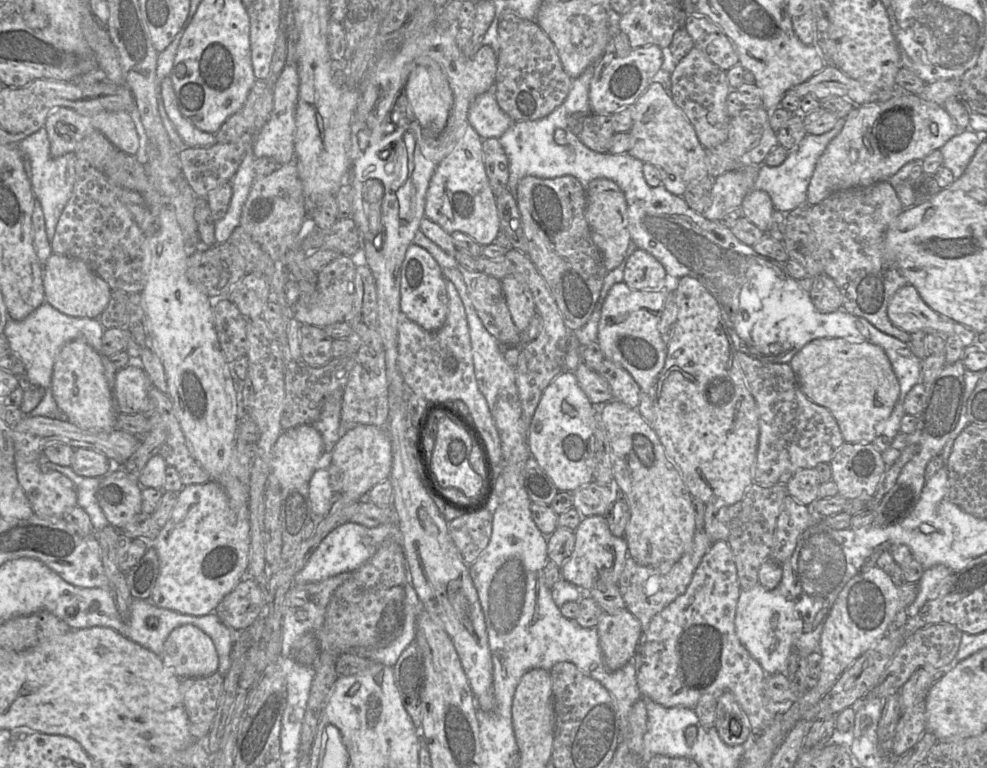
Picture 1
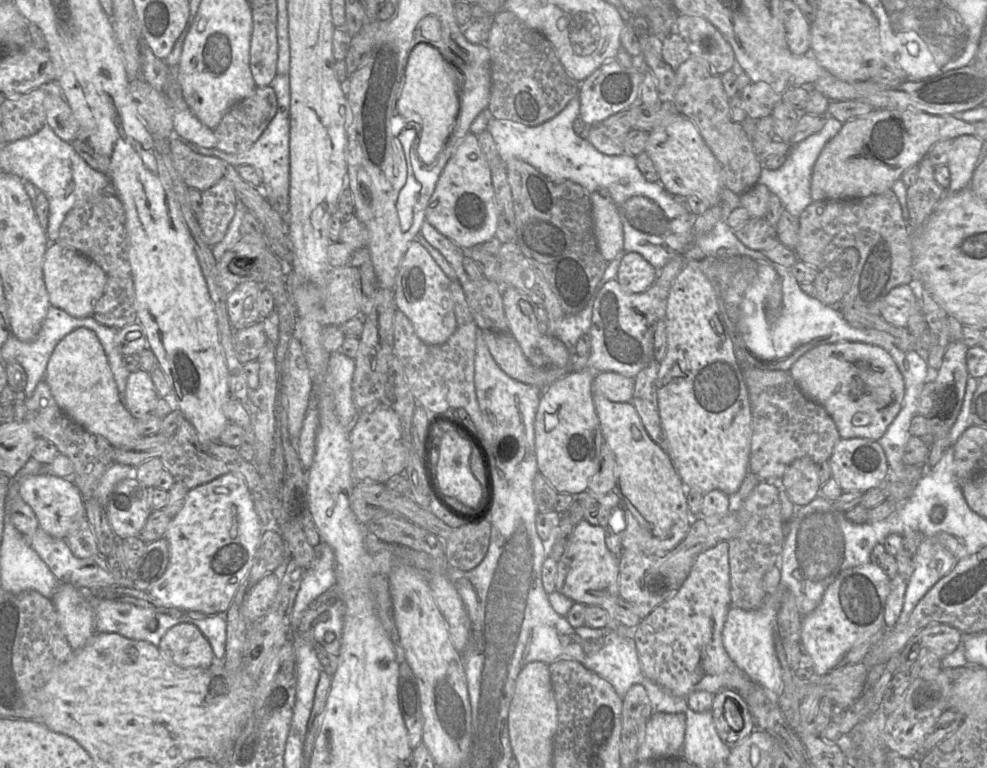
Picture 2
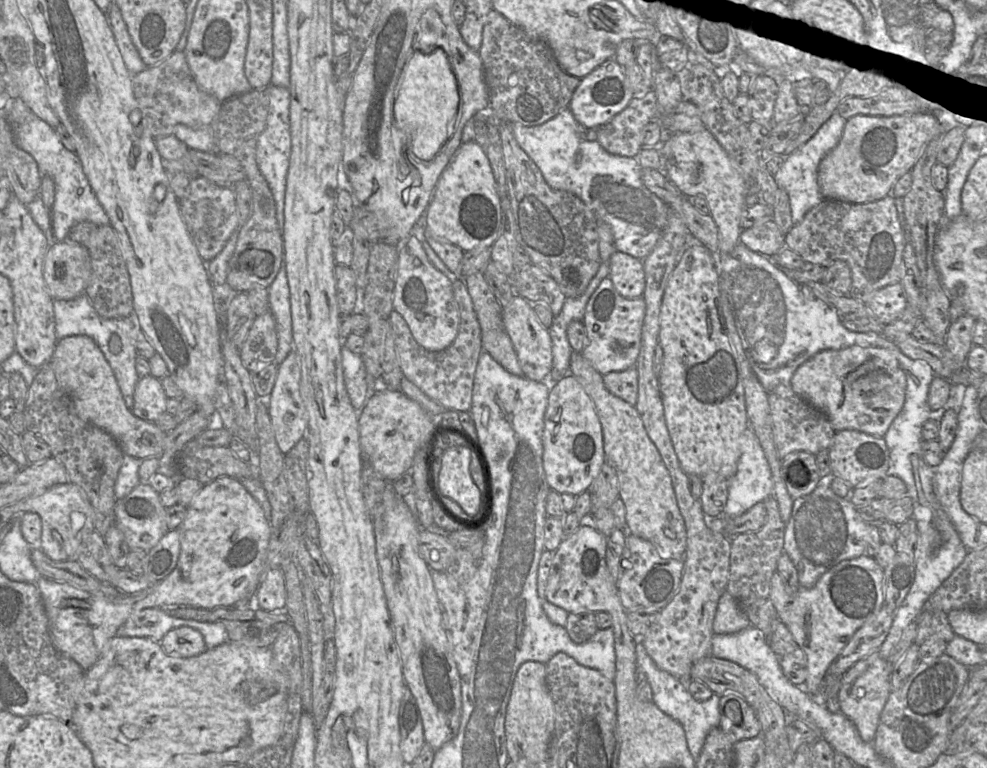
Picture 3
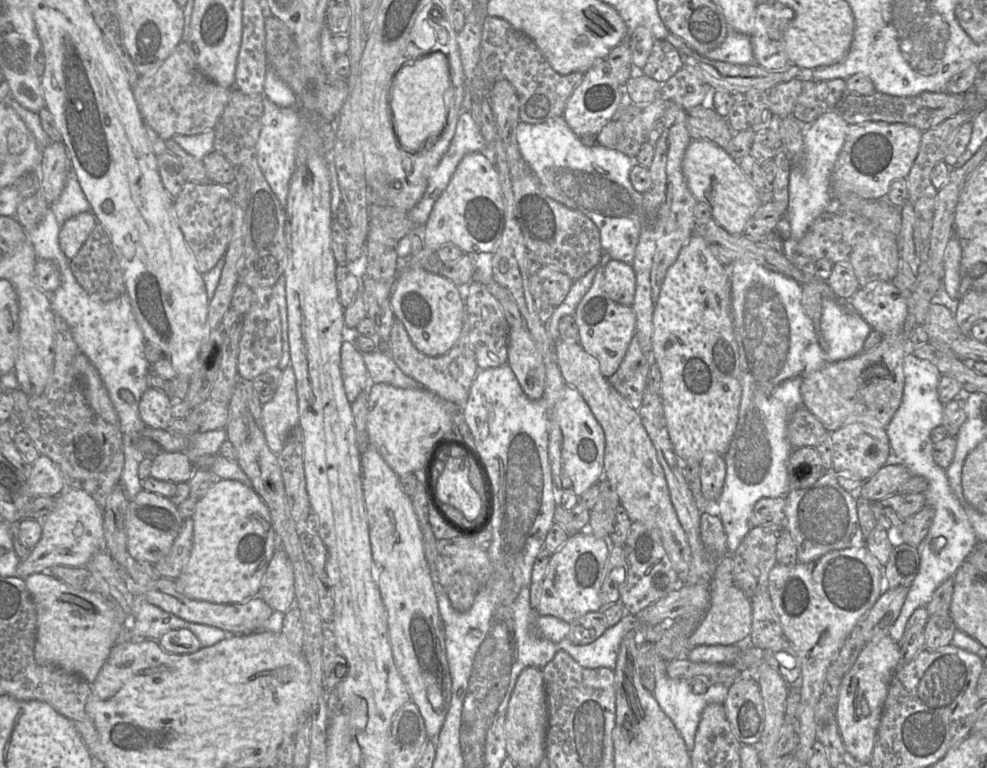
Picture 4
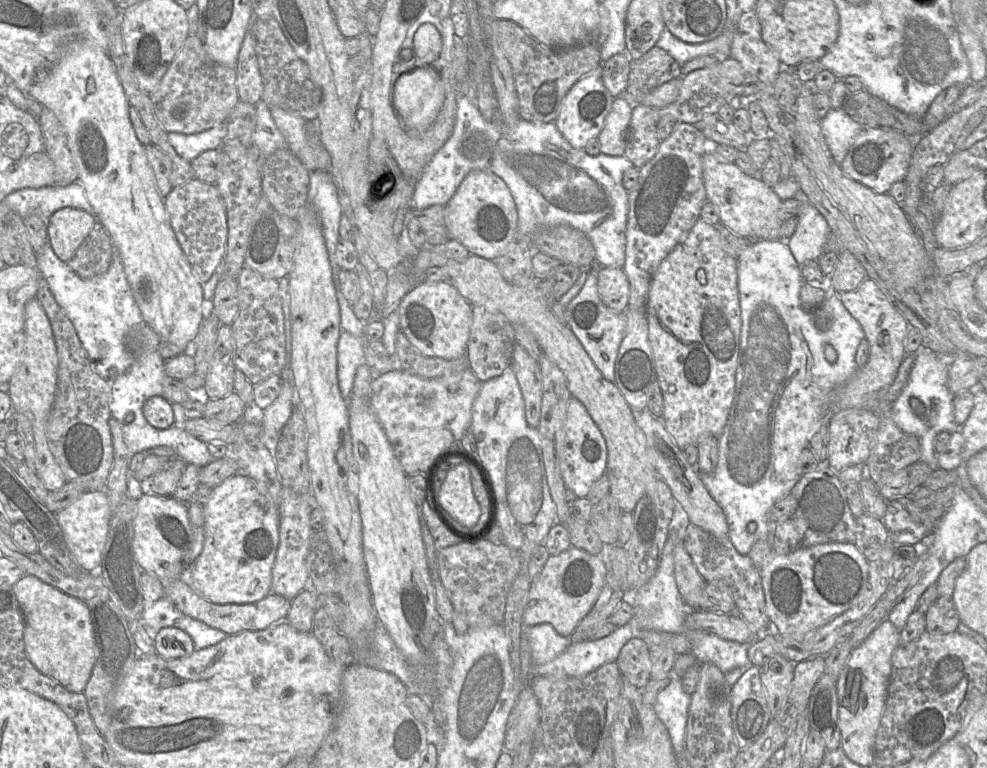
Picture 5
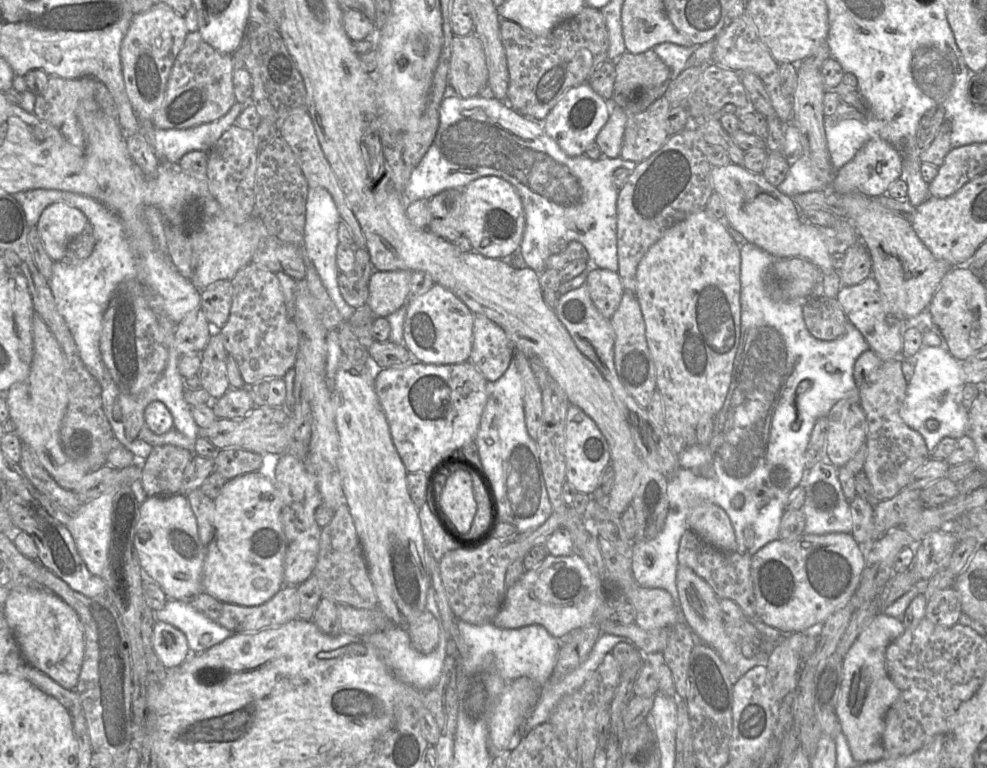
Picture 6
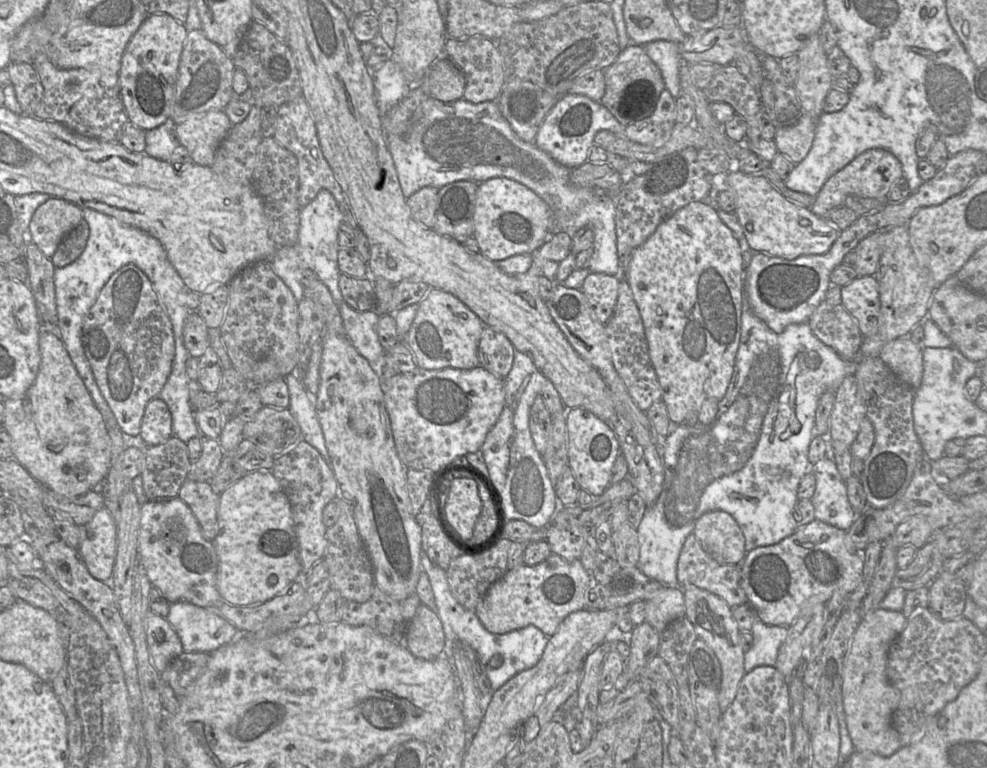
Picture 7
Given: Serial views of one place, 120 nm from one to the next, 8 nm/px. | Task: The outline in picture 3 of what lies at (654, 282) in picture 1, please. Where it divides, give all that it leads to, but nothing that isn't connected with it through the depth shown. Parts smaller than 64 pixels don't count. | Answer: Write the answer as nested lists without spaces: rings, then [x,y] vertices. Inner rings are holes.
[[[615,251],[608,260],[609,275],[617,292],[629,299],[641,297],[645,289],[643,261]]]

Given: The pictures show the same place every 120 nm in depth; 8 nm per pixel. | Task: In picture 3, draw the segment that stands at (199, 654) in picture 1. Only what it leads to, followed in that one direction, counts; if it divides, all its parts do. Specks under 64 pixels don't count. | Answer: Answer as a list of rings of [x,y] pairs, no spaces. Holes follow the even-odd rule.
[[[181,626],[168,631],[161,641],[165,653],[177,657],[194,657],[207,648],[203,635],[196,629]]]

